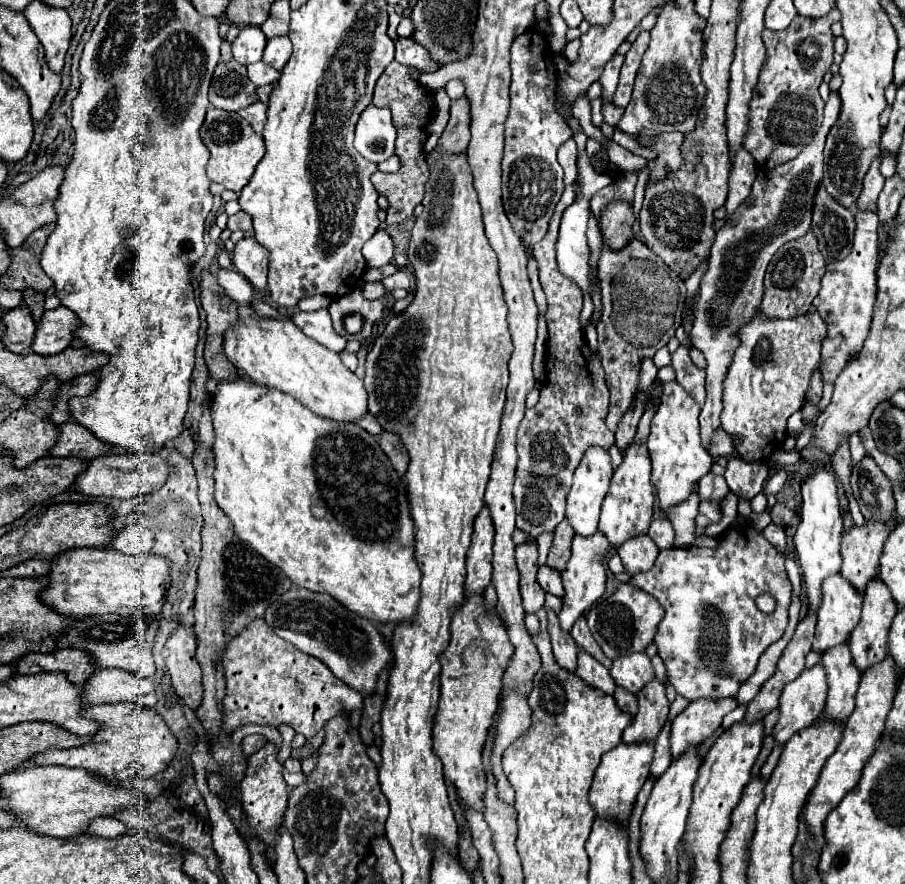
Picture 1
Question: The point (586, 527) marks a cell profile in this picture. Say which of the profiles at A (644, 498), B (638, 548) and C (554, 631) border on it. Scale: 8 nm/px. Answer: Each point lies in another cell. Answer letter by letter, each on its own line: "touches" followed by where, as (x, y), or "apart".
A: touches (603, 499)
B: apart
C: apart

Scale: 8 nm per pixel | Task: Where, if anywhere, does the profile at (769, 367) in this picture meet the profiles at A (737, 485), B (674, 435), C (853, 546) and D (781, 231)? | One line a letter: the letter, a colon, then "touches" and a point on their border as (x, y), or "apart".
A: touches (749, 461)
B: apart
C: apart
D: touches (730, 364)

